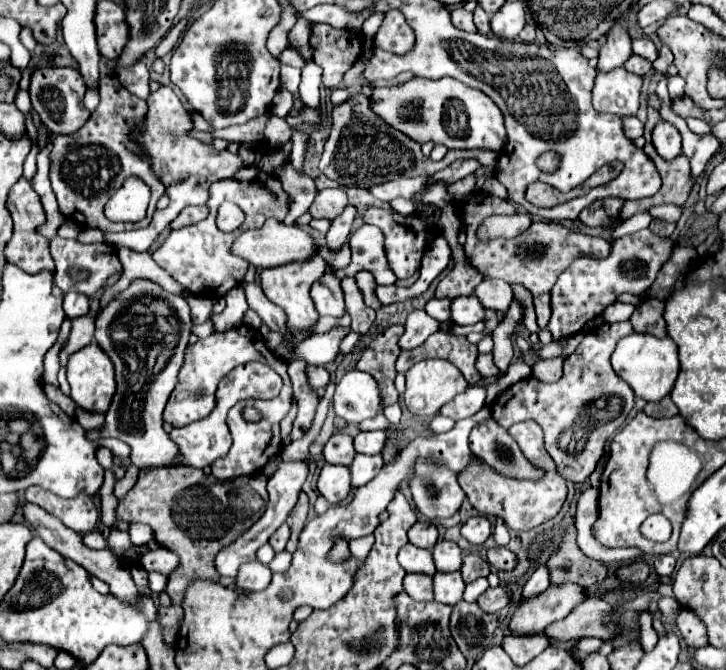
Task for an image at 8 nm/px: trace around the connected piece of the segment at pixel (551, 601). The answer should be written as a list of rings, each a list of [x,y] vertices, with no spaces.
[[[578,584],[550,586],[544,594],[522,600],[520,608],[510,620],[510,628],[516,634],[538,634],[548,624],[566,618],[574,606],[584,602],[584,590]]]

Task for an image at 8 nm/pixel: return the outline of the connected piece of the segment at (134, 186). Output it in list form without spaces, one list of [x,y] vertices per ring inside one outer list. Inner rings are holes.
[[[128,178],[124,186],[108,200],[104,212],[116,222],[138,222],[144,218],[151,192],[140,178]]]

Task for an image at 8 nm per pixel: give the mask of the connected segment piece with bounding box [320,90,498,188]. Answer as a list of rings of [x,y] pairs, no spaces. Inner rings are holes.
[[[358,90],[344,104],[334,106],[332,110],[332,130],[324,146],[324,154],[320,158],[320,170],[330,180],[336,180],[340,186],[368,188],[372,184],[382,184],[398,176],[408,176],[408,178],[431,176],[442,168],[450,166],[452,162],[464,158],[474,158],[480,162],[480,166],[496,166],[498,154],[486,150],[451,149],[442,160],[434,162],[422,154],[418,142],[412,142],[412,138],[386,124],[380,116],[376,116],[370,110],[370,98],[362,90]]]

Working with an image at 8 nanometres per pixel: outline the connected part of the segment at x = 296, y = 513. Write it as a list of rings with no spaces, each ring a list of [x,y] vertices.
[[[302,492],[300,498],[298,498],[298,502],[296,502],[296,506],[294,506],[294,510],[292,510],[292,514],[288,514],[288,520],[286,520],[288,526],[290,526],[290,530],[292,530],[292,536],[290,536],[288,546],[286,546],[288,552],[296,550],[298,536],[300,536],[304,524],[306,524],[306,516],[308,516],[308,496]]]

